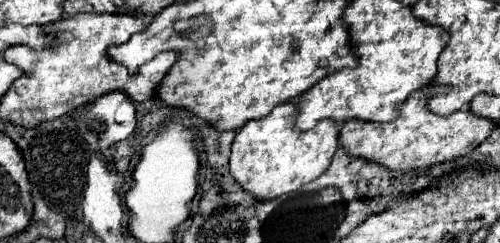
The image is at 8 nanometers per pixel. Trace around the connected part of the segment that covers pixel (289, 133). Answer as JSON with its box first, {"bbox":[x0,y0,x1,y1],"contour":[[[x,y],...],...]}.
{"bbox":[230,102,338,200],"contour":[[[286,102],[276,106],[266,118],[250,120],[236,132],[230,156],[230,174],[242,190],[248,190],[256,200],[272,200],[282,194],[290,194],[292,190],[316,180],[330,166],[338,148],[336,122],[322,120],[310,132],[302,134],[294,128],[296,116],[296,104]]]}

